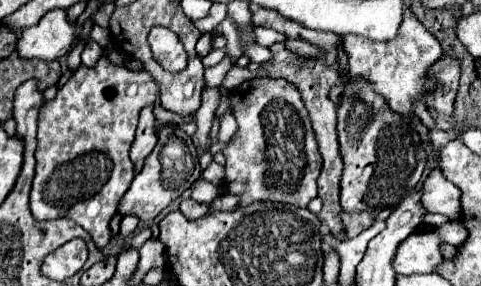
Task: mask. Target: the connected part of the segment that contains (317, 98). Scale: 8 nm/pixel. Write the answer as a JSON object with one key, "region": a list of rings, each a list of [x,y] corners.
{"region":[[[273,44],[269,50],[271,50],[273,56],[271,56],[269,62],[263,62],[261,68],[267,70],[267,74],[271,78],[285,78],[285,80],[293,82],[295,86],[299,86],[301,98],[303,98],[305,108],[309,112],[313,132],[315,132],[315,138],[317,138],[317,144],[319,144],[319,154],[323,158],[323,168],[321,168],[321,174],[319,174],[319,196],[323,198],[323,210],[319,212],[319,220],[327,224],[327,228],[333,236],[343,240],[343,226],[339,222],[339,214],[341,214],[339,178],[341,178],[341,170],[343,170],[343,160],[341,160],[341,154],[339,154],[339,142],[337,142],[337,130],[335,130],[335,126],[337,126],[335,104],[327,98],[329,88],[335,86],[337,80],[339,80],[339,72],[329,68],[329,64],[321,62],[321,60],[305,62],[305,60],[297,58],[295,54],[287,52],[287,48],[283,44]]]}

